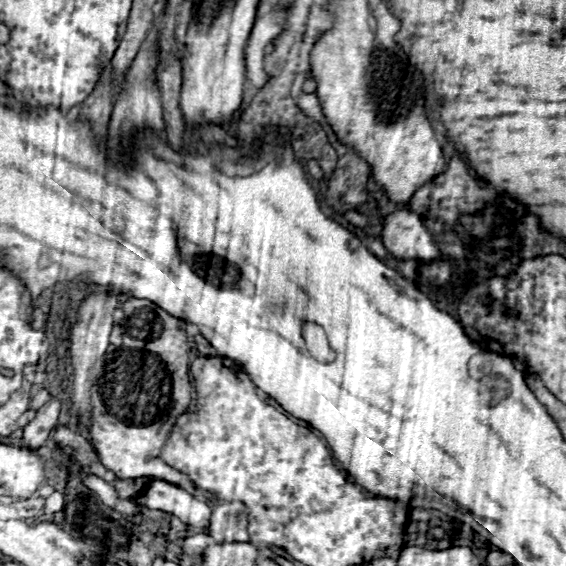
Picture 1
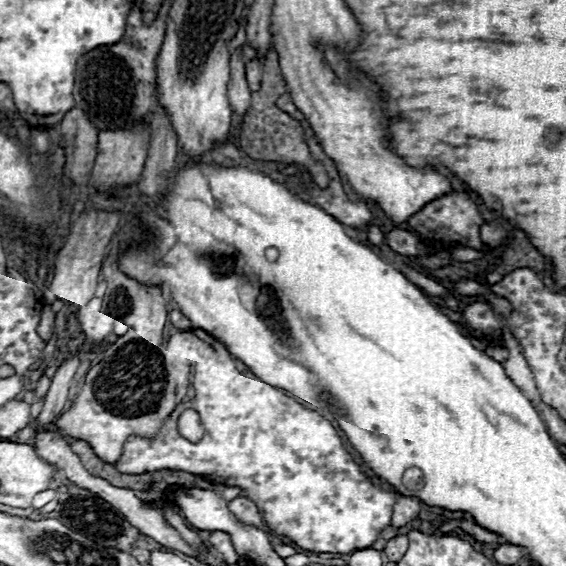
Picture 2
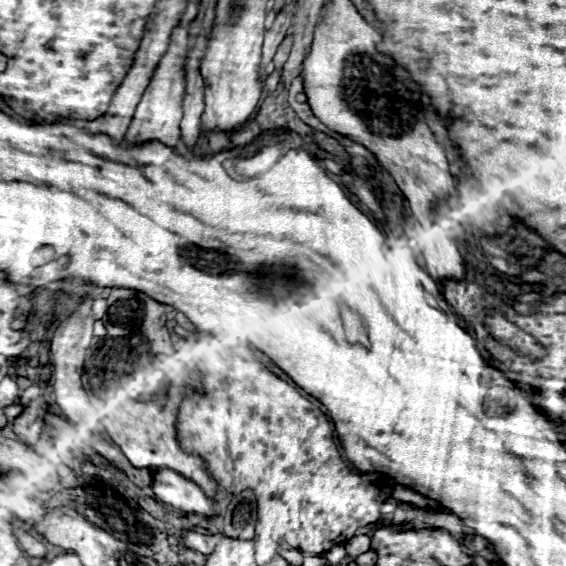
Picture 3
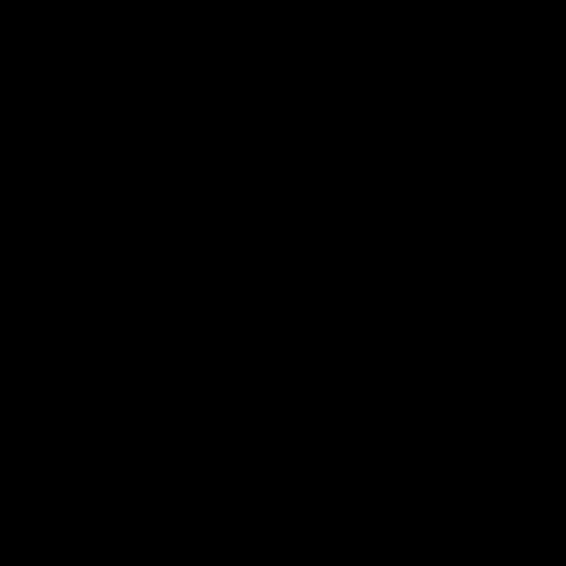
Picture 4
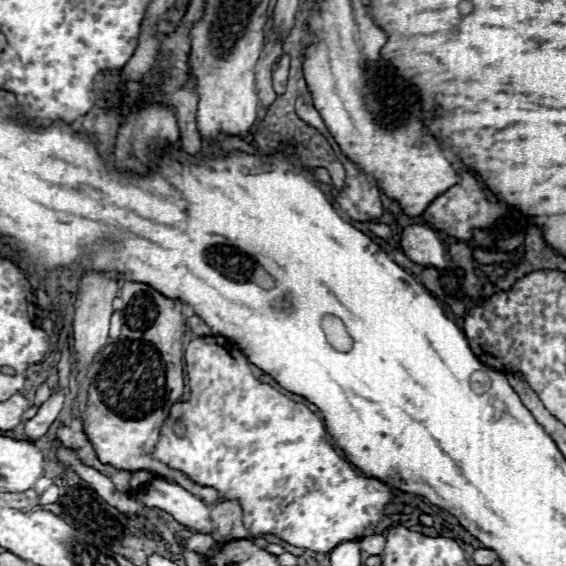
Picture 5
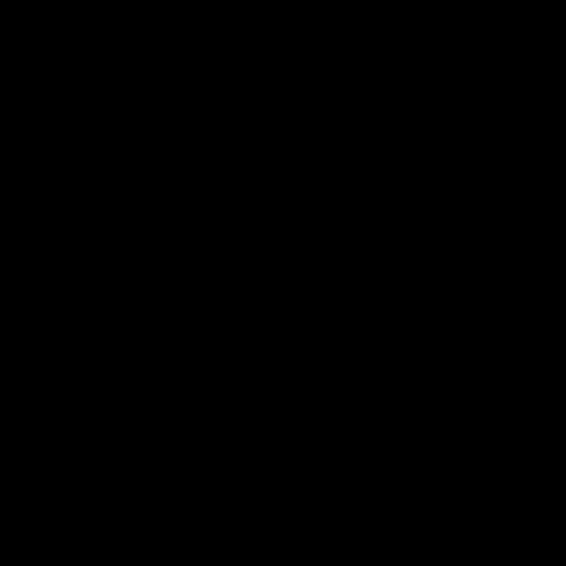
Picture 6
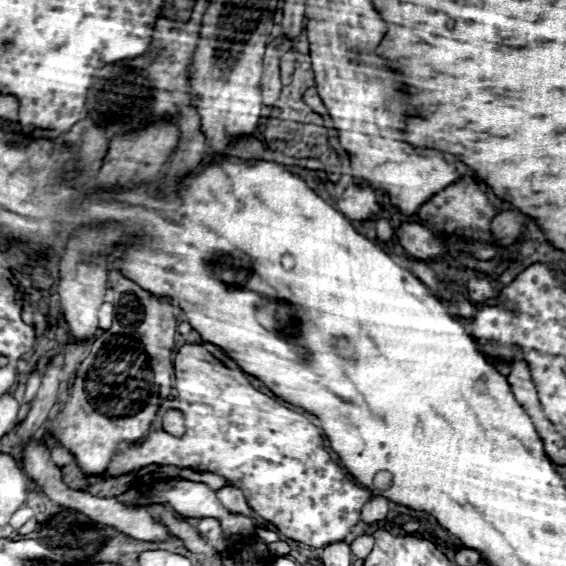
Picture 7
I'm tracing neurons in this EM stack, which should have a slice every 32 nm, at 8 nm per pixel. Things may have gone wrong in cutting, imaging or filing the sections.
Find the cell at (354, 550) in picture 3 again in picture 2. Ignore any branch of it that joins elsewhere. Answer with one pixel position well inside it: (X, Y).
(396, 549)

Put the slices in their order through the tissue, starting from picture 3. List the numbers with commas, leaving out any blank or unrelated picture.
3, 1, 5, 7, 2

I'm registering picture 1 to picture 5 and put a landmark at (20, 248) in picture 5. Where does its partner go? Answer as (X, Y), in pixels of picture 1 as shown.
(23, 257)

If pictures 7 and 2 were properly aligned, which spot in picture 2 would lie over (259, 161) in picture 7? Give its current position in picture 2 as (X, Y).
(235, 163)

